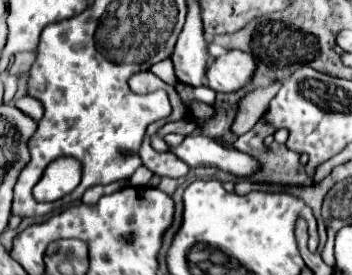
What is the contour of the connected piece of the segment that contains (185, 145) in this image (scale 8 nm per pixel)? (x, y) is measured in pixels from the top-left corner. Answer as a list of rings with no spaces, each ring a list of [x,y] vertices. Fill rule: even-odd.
[[[204,135],[184,137],[184,141],[178,147],[168,147],[162,137],[152,137],[152,147],[160,153],[174,153],[188,167],[216,167],[236,177],[252,177],[258,171],[258,163],[250,155],[222,147],[220,143]]]

